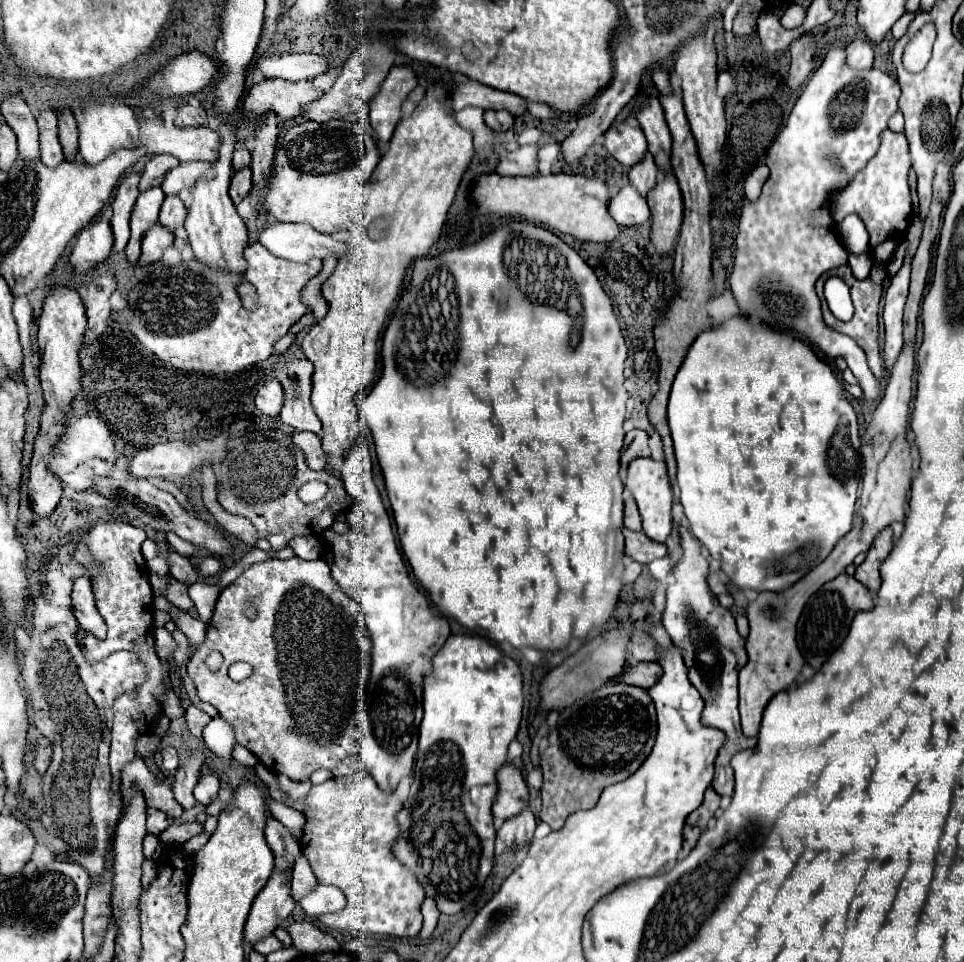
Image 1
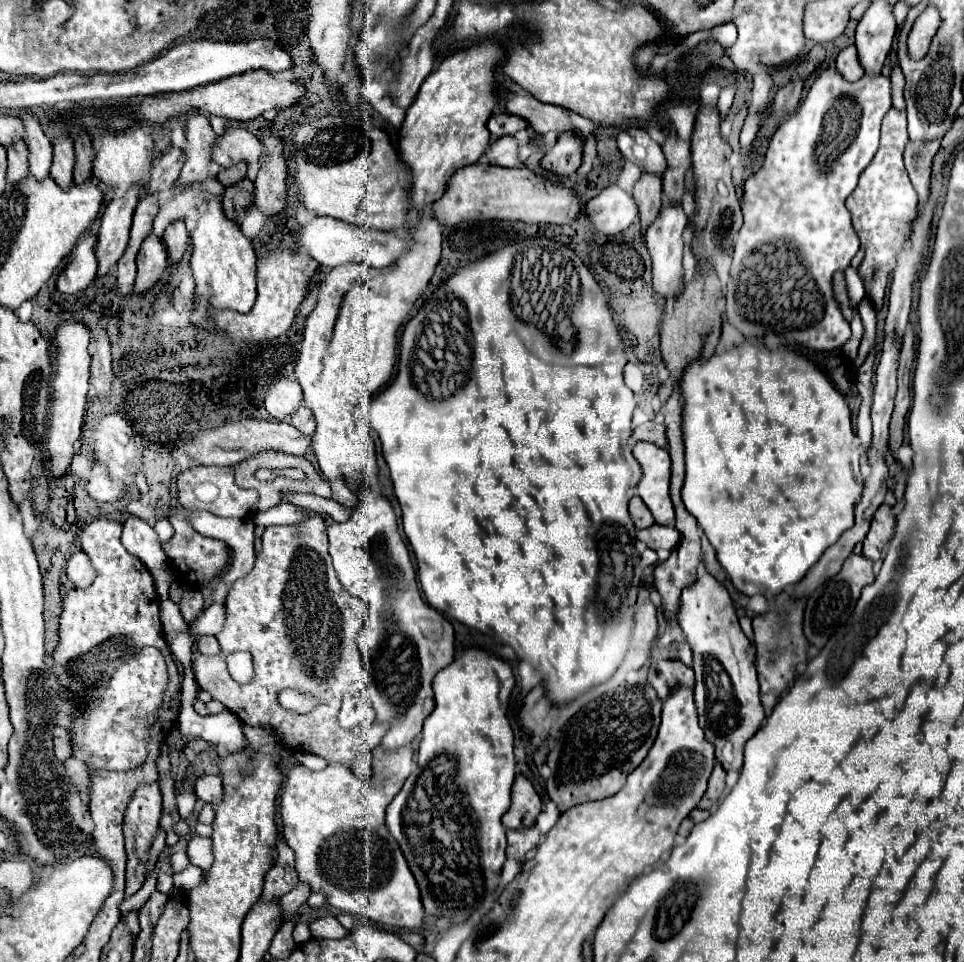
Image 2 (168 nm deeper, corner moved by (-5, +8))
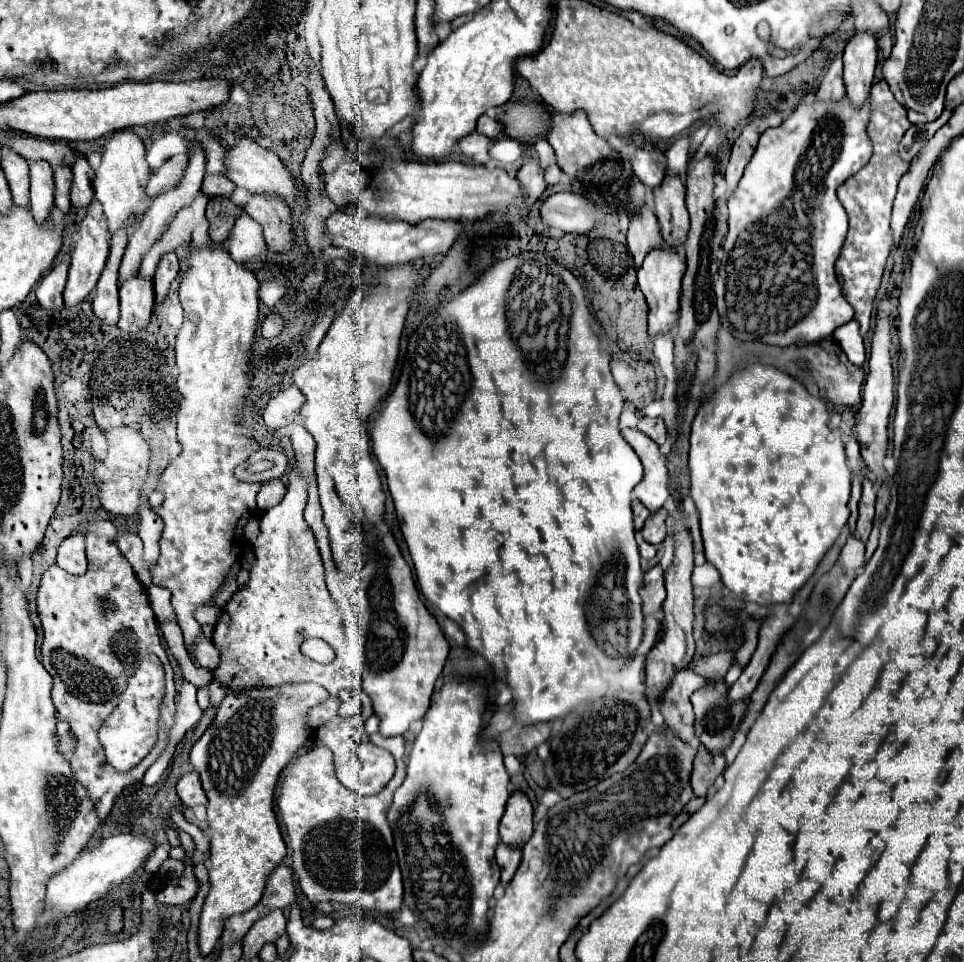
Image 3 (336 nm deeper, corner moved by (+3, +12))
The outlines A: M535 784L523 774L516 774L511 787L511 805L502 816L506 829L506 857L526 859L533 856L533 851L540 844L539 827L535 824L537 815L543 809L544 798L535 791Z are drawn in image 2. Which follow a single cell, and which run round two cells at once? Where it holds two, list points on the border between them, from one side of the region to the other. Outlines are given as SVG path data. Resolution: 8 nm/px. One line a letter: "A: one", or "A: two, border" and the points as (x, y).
A: two, border (534, 823), (527, 827), (506, 829)

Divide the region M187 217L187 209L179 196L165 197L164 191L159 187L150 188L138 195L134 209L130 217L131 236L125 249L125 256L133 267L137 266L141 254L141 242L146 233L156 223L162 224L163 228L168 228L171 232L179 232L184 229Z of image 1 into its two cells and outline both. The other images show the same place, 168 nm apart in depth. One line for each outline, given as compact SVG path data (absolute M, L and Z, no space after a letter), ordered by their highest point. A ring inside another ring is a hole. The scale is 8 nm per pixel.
M159 187L140 193L136 199L130 217L131 236L125 249L125 256L133 267L137 266L143 237L154 224L159 223L160 207L164 199L164 191Z
M179 196L165 197L159 213L159 223L163 228L177 233L184 229L186 217L187 209Z

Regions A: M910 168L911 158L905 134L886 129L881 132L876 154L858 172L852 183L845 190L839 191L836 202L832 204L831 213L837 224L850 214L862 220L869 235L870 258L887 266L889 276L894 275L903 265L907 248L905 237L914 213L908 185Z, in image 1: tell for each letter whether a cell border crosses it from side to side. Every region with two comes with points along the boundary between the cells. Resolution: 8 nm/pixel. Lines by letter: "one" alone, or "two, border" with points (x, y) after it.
A: two, border (904, 241), (896, 248), (887, 265)

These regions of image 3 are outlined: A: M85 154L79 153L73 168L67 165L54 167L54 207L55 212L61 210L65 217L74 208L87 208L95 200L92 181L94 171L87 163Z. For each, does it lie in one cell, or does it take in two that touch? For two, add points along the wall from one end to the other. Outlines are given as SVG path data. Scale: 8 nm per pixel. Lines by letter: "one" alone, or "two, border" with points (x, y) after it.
A: two, border (72, 169), (69, 193), (69, 201), (72, 204)

